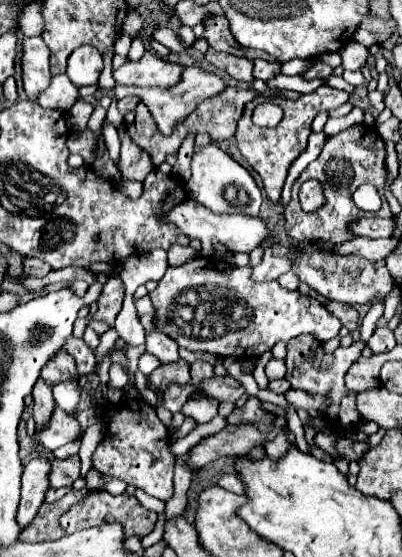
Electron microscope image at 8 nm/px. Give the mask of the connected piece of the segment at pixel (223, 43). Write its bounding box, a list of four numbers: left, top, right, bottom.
[202,16,278,62]

